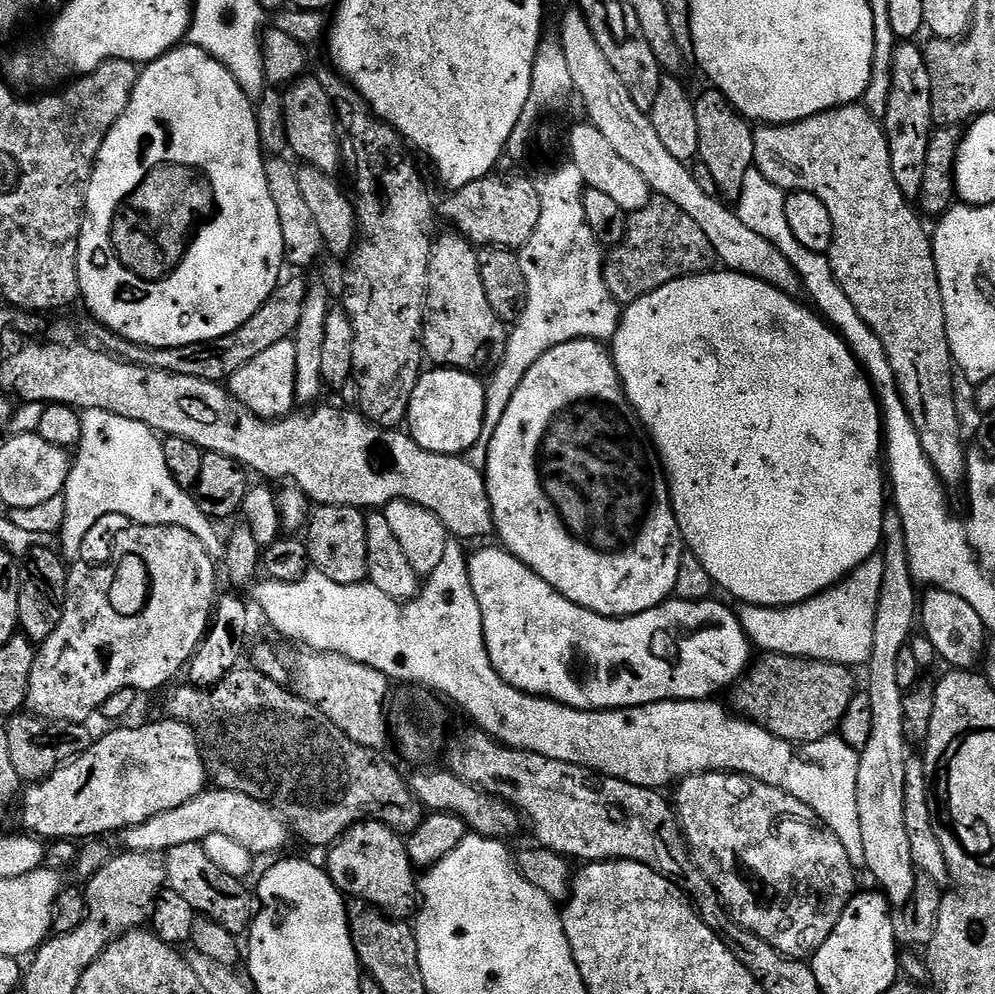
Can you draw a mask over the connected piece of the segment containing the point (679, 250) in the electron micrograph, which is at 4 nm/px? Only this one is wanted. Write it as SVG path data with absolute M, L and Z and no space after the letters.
M653 195L648 204L642 206L642 210L629 215L626 238L622 238L619 246L607 253L604 262L604 281L606 282L606 290L610 290L612 297L621 306L627 306L638 298L642 298L670 282L680 280L684 276L701 276L704 272L713 271L717 264L714 246L710 246L705 232L691 220L690 214L686 214L680 207L674 206L674 202Z

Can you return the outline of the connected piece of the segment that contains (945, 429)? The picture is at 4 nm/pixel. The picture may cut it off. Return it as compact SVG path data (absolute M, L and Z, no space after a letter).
M860 102L843 104L840 108L831 108L822 114L814 114L810 118L799 120L793 124L766 124L757 127L752 133L754 138L752 163L759 172L766 174L766 178L770 178L770 182L774 182L774 186L783 188L785 193L814 194L814 198L819 198L826 205L826 210L830 210L830 222L834 222L834 242L826 255L834 270L834 278L838 282L838 286L842 286L842 290L846 290L846 298L850 298L850 302L854 302L854 310L858 310L862 322L866 322L866 326L870 326L870 330L874 330L874 334L878 334L878 342L882 342L882 350L886 350L890 370L894 370L896 388L906 406L910 422L914 422L914 430L918 430L918 442L922 442L922 450L926 450L926 458L930 458L934 470L949 489L956 488L959 484L961 487L968 475L970 456L969 453L964 453L964 432L960 429L960 408L956 405L956 384L952 381L952 372L954 373L952 351L946 338L946 310L942 310L942 290L938 282L938 270L932 253L932 238L929 229L924 229L923 222L916 217L917 209L902 194L902 190L898 190L898 182L894 182L894 170L890 170L890 150L888 149L888 140L884 137L883 123L877 117L875 120L863 108L864 106Z

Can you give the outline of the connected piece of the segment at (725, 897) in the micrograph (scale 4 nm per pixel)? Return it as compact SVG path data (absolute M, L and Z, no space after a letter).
M697 772L694 776L683 777L675 788L674 811L676 819L680 821L680 829L684 832L687 847L690 849L691 863L697 864L701 874L712 883L713 890L720 895L721 902L719 901L719 903L723 905L726 912L726 907L728 907L727 915L737 924L741 924L747 932L752 932L770 946L774 946L774 950L778 950L783 956L788 956L791 960L803 961L811 958L820 949L822 942L826 942L826 938L830 938L830 930L834 930L838 918L842 918L842 910L846 910L846 906L851 902L858 888L856 885L858 872L852 867L850 854L846 854L846 846L842 846L842 842L838 842L838 838L816 817L814 810L810 810L810 806L798 802L798 798L794 798L766 782L755 780L752 776L727 772Z

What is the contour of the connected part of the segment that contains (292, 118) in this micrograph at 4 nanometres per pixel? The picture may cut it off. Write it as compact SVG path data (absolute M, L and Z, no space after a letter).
M301 78L295 81L283 93L288 146L293 153L296 151L295 159L300 159L307 167L336 174L340 168L340 144L342 148L342 136L338 131L338 113L334 102L320 85L319 79L308 79Z

